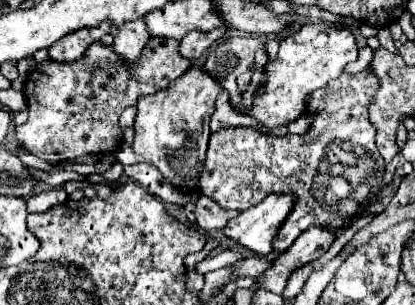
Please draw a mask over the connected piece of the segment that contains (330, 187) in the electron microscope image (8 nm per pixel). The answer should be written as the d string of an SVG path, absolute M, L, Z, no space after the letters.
M365 70L361 74L343 74L325 88L311 92L307 112L313 116L313 128L305 136L277 138L259 134L253 128L229 126L211 134L203 172L199 176L201 194L213 198L223 208L251 208L269 192L295 192L295 210L279 228L273 248L289 248L295 238L311 226L345 228L353 216L361 216L361 202L375 198L383 188L383 158L377 154L375 128L369 122L367 106L375 96L379 82Z

